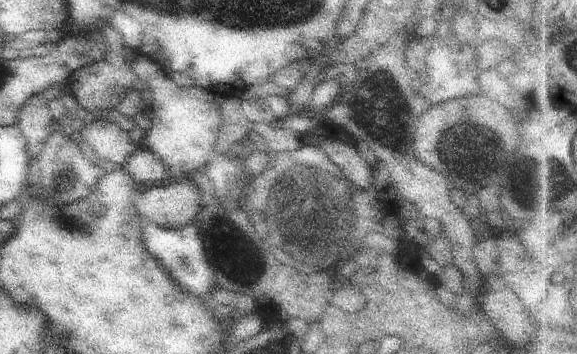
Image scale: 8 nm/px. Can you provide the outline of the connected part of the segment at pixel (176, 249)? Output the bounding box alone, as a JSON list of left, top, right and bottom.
[141,217,215,301]

